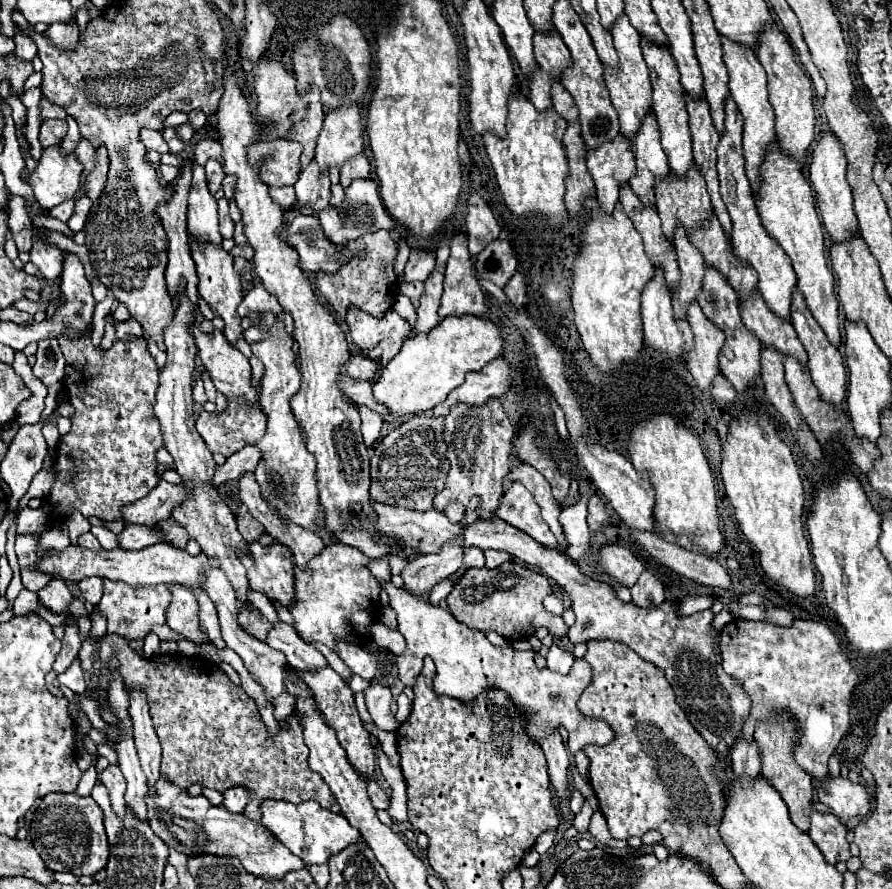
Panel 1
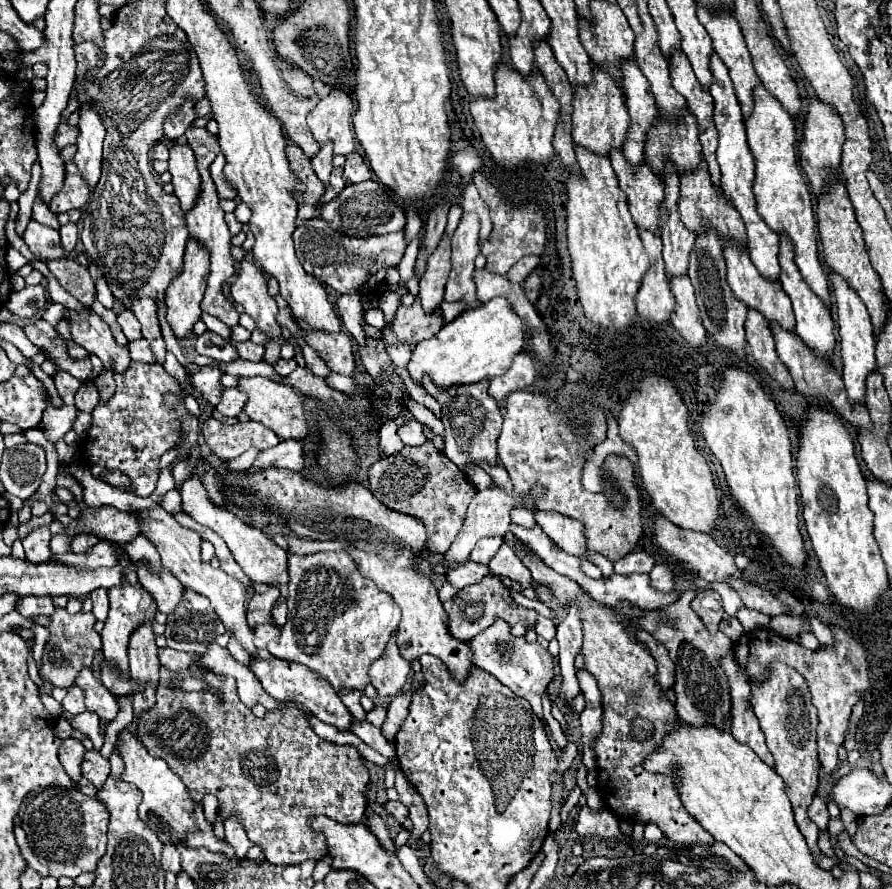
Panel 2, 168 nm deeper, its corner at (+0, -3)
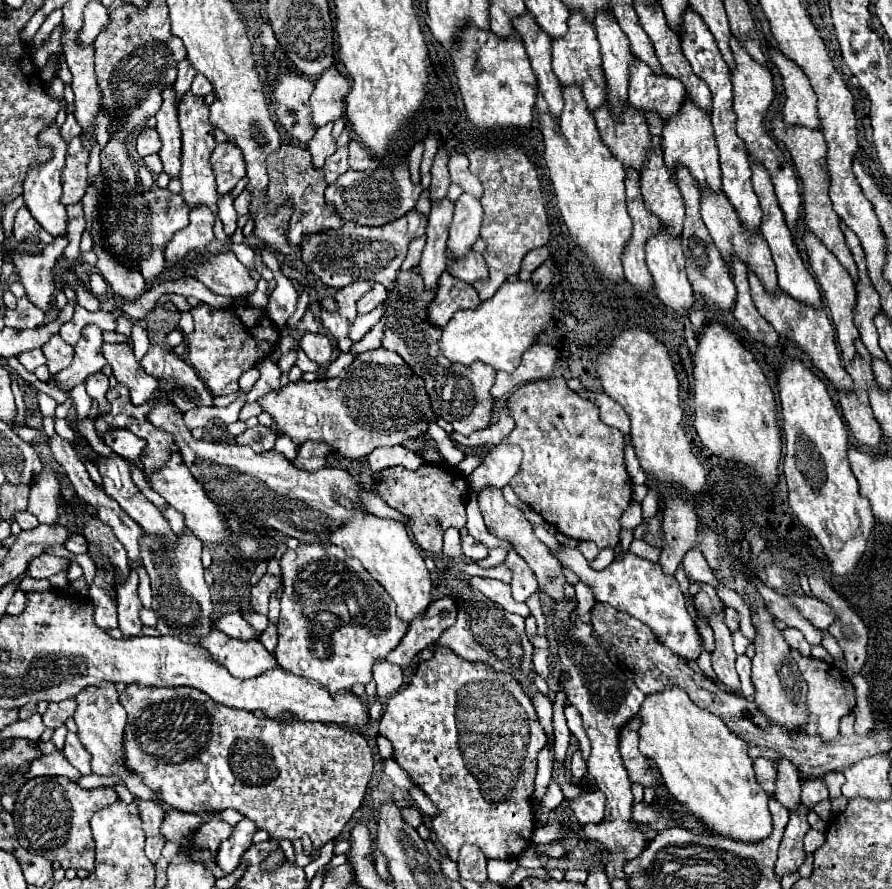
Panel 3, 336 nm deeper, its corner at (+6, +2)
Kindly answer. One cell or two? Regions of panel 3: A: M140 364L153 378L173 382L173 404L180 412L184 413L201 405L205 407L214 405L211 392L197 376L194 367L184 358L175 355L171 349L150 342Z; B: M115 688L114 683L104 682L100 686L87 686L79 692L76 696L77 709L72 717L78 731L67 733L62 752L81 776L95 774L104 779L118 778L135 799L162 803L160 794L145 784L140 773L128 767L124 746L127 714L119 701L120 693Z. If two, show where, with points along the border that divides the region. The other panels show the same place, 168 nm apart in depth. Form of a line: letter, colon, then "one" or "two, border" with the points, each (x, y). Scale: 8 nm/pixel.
A: one
B: two, border (76, 733), (81, 744), (91, 756), (90, 767), (92, 773)

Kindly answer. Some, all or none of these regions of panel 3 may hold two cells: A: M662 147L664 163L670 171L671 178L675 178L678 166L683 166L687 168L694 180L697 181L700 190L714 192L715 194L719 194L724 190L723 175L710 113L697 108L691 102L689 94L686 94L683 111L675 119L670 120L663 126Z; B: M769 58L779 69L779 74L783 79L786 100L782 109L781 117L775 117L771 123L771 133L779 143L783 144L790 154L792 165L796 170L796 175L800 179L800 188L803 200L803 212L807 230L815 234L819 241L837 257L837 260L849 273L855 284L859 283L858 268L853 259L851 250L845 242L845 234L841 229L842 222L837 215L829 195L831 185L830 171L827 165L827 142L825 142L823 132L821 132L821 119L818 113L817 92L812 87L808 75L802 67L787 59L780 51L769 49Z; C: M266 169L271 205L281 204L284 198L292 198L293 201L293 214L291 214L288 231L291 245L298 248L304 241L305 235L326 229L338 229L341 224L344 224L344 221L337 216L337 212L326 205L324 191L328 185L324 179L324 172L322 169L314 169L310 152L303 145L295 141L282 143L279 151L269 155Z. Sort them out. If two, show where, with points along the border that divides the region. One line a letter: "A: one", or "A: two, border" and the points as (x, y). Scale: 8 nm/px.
A: one
B: two, border (781, 117), (786, 124), (819, 129)
C: one

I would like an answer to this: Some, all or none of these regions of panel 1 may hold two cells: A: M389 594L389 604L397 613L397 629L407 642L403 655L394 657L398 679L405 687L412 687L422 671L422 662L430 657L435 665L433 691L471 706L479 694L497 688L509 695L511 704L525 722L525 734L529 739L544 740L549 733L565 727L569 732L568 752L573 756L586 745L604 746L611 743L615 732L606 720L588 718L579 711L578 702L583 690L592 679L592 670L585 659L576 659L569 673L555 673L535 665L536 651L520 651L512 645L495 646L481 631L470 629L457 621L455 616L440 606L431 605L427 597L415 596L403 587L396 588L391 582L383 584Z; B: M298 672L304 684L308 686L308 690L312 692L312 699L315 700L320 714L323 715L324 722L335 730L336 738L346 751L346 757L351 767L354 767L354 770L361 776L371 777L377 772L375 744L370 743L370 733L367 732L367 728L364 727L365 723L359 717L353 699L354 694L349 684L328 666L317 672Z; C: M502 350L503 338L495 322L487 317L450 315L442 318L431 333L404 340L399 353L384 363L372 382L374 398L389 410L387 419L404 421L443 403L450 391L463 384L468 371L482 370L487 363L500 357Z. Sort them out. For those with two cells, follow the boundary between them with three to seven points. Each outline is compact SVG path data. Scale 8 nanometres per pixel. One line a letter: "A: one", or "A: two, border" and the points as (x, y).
A: one
B: one
C: one

